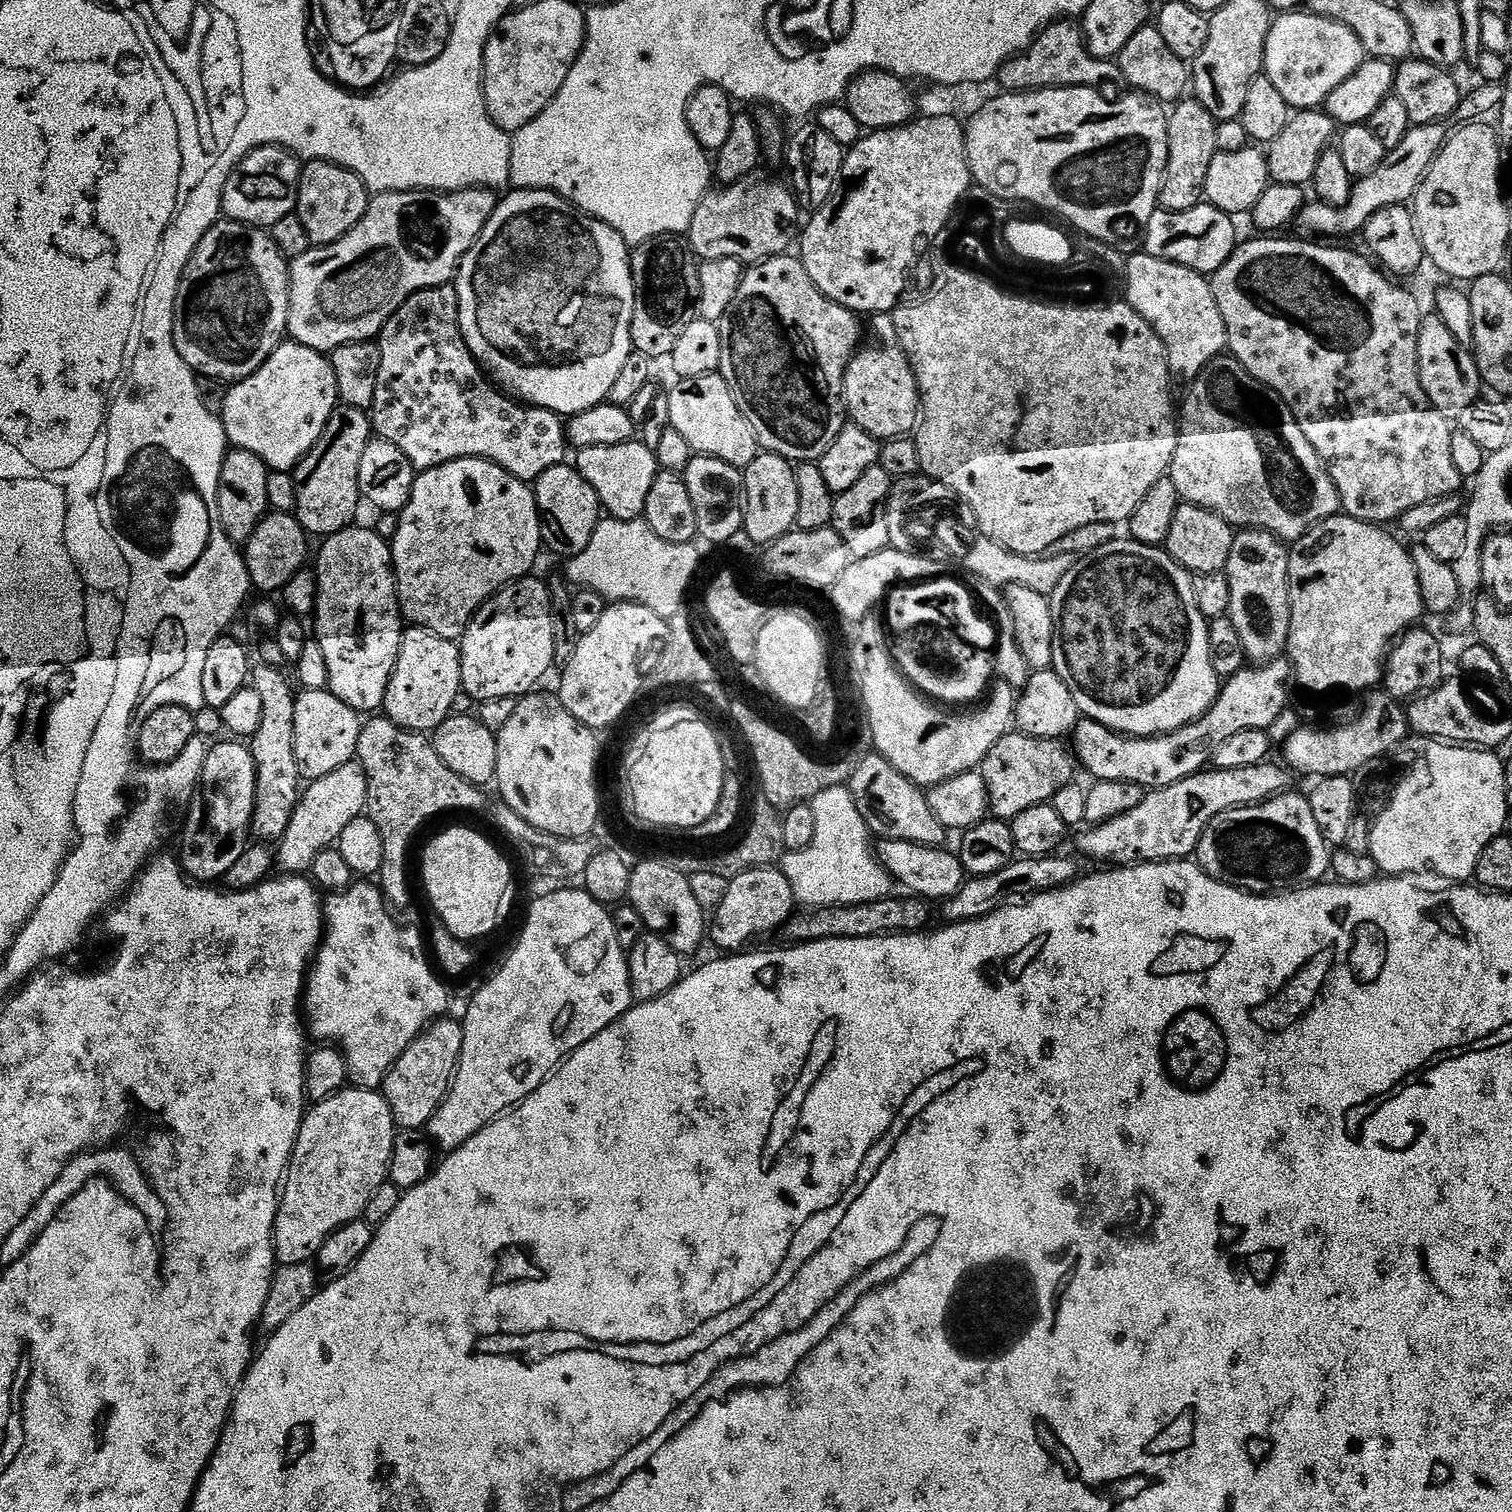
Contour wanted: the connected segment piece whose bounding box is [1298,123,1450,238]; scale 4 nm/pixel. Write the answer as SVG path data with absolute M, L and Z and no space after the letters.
M1443 123L1438 124L1417 124L1409 128L1406 138L1402 138L1402 142L1398 142L1398 146L1387 149L1382 158L1382 166L1378 166L1372 174L1366 174L1359 177L1352 185L1352 193L1347 204L1343 204L1340 208L1335 208L1329 204L1321 204L1319 202L1305 203L1304 208L1300 211L1298 224L1301 224L1308 232L1313 232L1313 237L1324 238L1320 236L1348 236L1351 232L1359 233L1366 226L1366 222L1370 222L1370 218L1374 218L1374 214L1378 214L1378 210L1389 208L1395 204L1407 205L1409 201L1416 195L1416 191L1420 189L1420 183L1424 181L1424 176L1428 173L1428 167L1436 161L1436 156L1440 149L1444 147L1444 141L1448 139L1449 129L1444 129Z

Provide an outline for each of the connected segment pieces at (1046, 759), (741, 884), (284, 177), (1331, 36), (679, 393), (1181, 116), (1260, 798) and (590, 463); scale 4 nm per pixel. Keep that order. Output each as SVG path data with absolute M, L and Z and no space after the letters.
M1013 730L994 742L994 750L986 754L979 766L988 795L988 810L995 819L1010 822L1022 810L1052 801L1062 786L1073 783L1078 764L1067 743L1027 736Z
M776 866L751 868L728 881L726 898L714 910L716 925L711 925L710 940L725 953L736 954L747 949L751 940L764 936L767 932L781 929L797 911L794 890L786 882L786 874Z
M278 144L262 146L249 152L248 157L230 174L224 187L222 212L229 220L254 224L257 228L271 229L278 218L293 215L300 189L301 161L295 152Z
M1286 12L1277 15L1270 26L1264 47L1263 75L1274 82L1276 89L1282 93L1282 98L1286 98L1289 109L1319 109L1327 96L1334 94L1334 89L1342 86L1342 82L1346 82L1346 78L1350 78L1350 74L1354 74L1354 70L1358 70L1365 59L1366 53L1358 34L1354 34L1354 30L1348 26L1342 26L1342 22L1334 22L1330 18L1309 12Z
M719 374L689 380L680 378L675 382L677 384L666 392L671 428L678 430L678 434L690 442L693 453L722 458L722 462L730 462L730 466L741 470L748 468L762 449L756 441L754 426L750 426L742 410L738 410L738 402L734 402L728 383Z
M1184 98L1171 109L1168 117L1168 161L1160 187L1159 207L1166 211L1190 210L1204 200L1206 173L1216 157L1217 121L1195 98Z
M1265 762L1258 766L1241 766L1238 770L1222 770L1212 768L1201 770L1182 782L1174 782L1165 788L1149 791L1134 806L1134 810L1126 810L1126 814L1118 814L1108 822L1085 827L1076 840L1076 848L1088 860L1101 860L1104 866L1131 866L1133 864L1155 864L1162 860L1183 860L1195 853L1198 842L1210 822L1218 814L1235 808L1245 808L1251 804L1262 804L1274 796L1281 796L1293 787L1294 776L1287 767L1279 763Z
M633 438L618 446L590 446L575 453L574 467L594 486L601 509L614 520L638 520L646 510L646 497L658 471L656 453L639 439Z

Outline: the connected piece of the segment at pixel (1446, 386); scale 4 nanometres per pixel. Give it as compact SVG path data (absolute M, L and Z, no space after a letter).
M1435 314L1429 315L1420 325L1416 343L1416 369L1420 375L1422 390L1433 408L1446 418L1458 418L1466 406L1481 399L1482 381L1476 365L1475 355L1467 347L1459 344L1443 322Z

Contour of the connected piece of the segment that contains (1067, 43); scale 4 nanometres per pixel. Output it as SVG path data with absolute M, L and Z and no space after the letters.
M1061 18L1043 28L1040 35L1019 56L1000 68L998 81L1005 93L1034 92L1037 88L1095 88L1100 84L1120 84L1119 63L1092 56L1084 41L1084 29L1075 19Z

